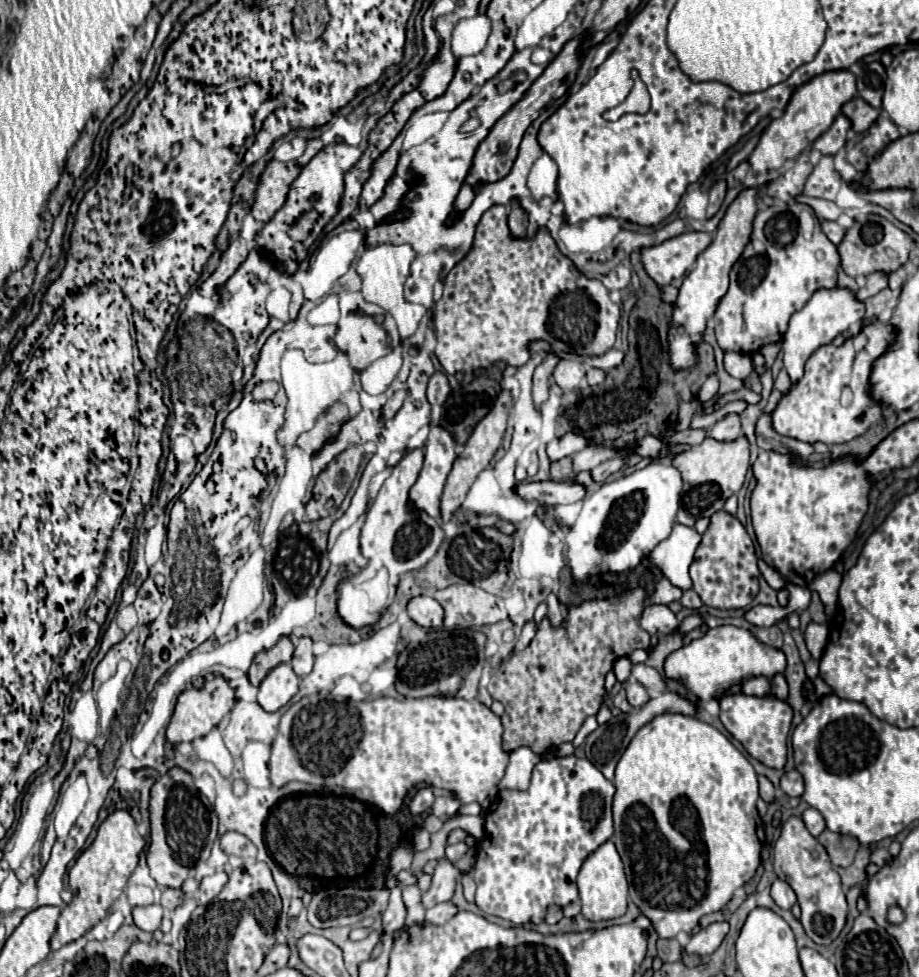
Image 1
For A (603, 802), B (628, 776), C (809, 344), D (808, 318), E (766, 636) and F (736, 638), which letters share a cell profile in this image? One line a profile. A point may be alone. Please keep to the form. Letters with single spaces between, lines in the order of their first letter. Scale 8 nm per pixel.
A
B
C D
E
F

